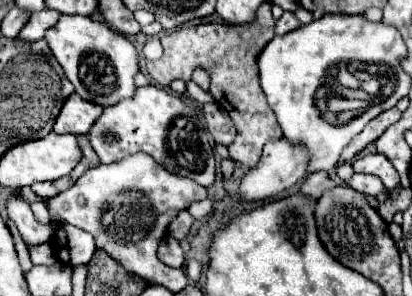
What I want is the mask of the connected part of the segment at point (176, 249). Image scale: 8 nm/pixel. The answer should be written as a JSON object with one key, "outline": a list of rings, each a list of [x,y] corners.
{"outline":[[[165,238],[163,244],[159,246],[159,260],[167,266],[183,268],[185,266],[185,252],[175,238]]]}

